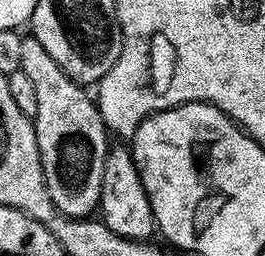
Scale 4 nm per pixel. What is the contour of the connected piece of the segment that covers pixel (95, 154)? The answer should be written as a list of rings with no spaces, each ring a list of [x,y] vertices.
[[[32,37],[23,38],[23,65],[21,70],[27,73],[31,86],[35,89],[37,113],[33,119],[33,127],[37,131],[39,157],[43,165],[43,177],[47,181],[47,193],[51,193],[51,201],[62,215],[71,219],[83,219],[92,216],[101,202],[101,186],[103,185],[103,161],[107,154],[107,128],[101,119],[101,110],[96,105],[94,96],[89,95],[82,84],[76,83],[51,58],[51,53],[39,45]]]

